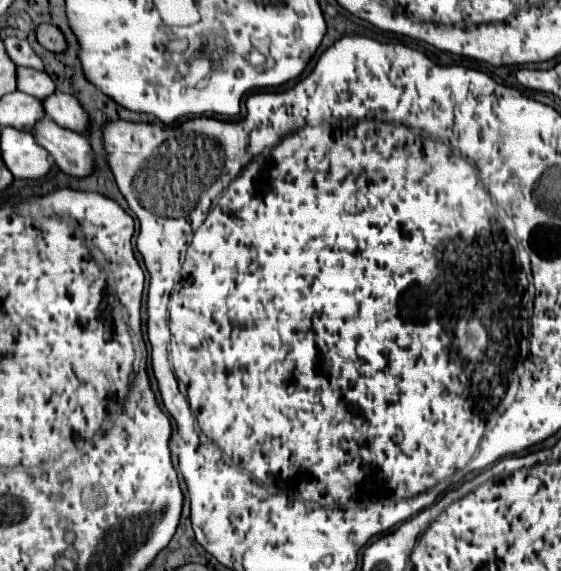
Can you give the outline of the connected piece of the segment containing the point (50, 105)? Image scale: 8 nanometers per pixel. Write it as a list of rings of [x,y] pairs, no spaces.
[[[51,94],[43,98],[43,110],[51,120],[55,120],[59,126],[75,130],[75,132],[85,132],[89,124],[87,112],[81,108],[79,100],[71,94]]]

